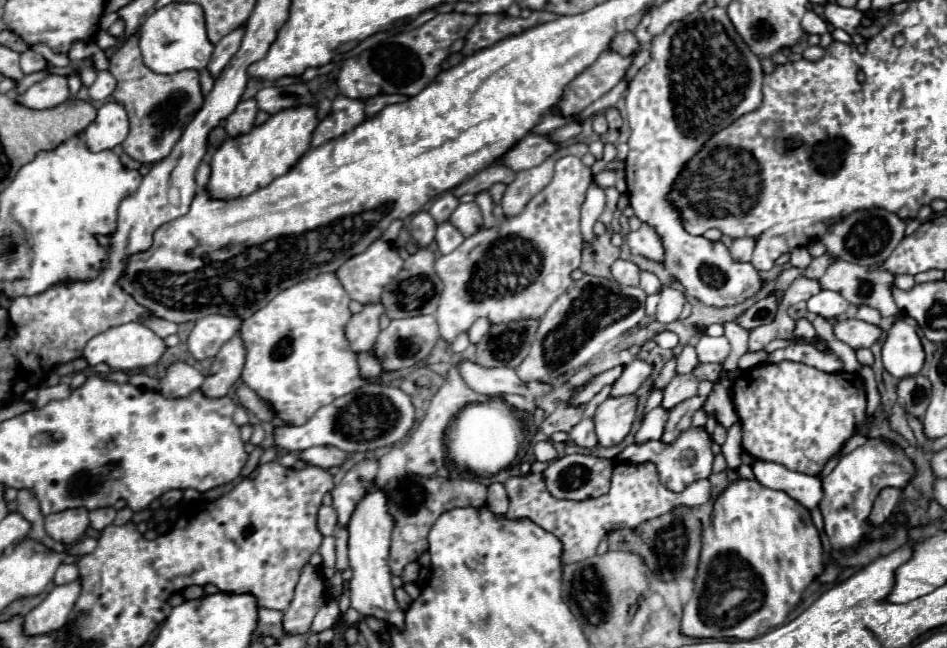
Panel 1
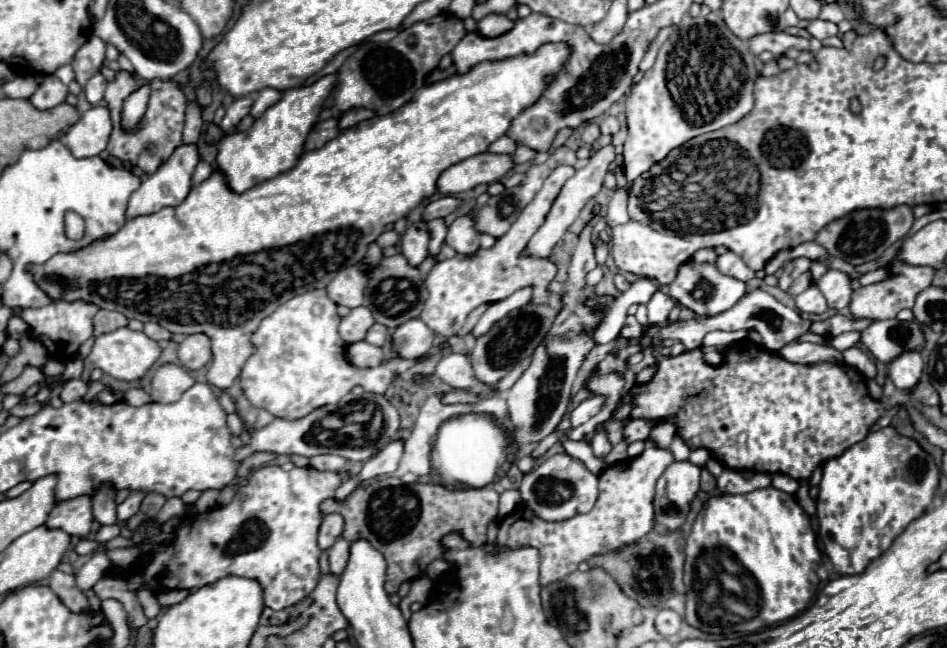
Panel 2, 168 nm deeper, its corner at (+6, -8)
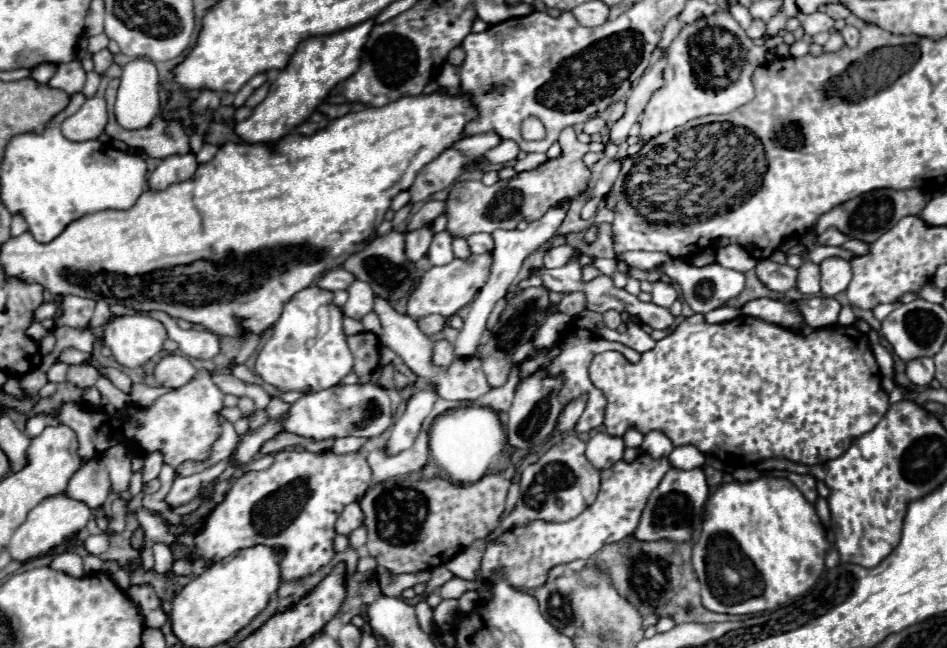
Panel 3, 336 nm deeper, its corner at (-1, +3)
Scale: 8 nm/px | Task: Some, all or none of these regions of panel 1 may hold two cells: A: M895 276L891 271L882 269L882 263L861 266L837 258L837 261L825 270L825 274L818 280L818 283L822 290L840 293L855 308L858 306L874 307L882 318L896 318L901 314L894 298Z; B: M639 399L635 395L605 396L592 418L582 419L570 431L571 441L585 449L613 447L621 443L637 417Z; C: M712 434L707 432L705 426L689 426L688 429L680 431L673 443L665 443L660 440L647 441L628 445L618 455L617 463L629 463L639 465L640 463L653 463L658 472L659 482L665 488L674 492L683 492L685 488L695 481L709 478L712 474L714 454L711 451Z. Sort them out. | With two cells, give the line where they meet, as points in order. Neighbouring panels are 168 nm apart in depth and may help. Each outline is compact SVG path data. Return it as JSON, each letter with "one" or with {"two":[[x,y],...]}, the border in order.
{"A":"one","B":{"two":[[592,418],[593,430],[598,445]]},"C":"one"}

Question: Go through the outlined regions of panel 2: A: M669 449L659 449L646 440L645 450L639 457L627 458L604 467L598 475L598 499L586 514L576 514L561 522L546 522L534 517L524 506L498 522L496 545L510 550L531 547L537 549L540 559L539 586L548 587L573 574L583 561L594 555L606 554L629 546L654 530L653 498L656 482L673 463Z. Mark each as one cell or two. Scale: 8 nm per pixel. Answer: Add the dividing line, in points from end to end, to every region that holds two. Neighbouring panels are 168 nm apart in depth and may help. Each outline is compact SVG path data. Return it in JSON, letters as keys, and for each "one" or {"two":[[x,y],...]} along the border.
{"A":"one"}

